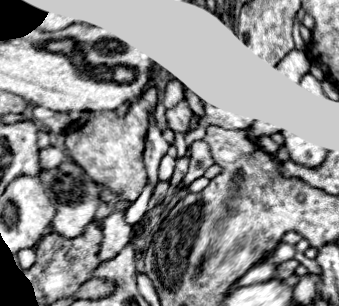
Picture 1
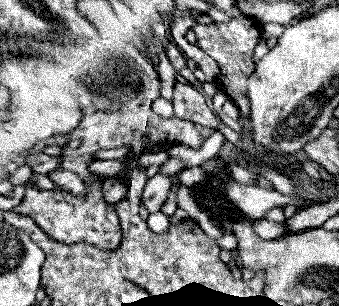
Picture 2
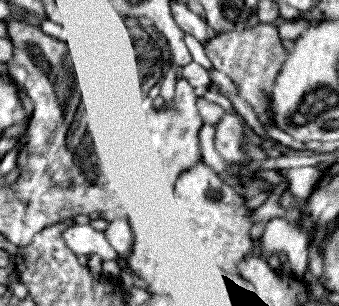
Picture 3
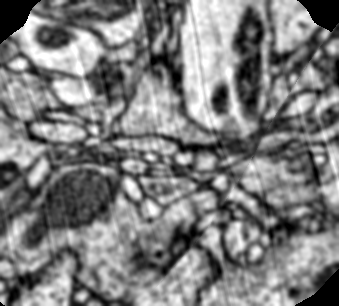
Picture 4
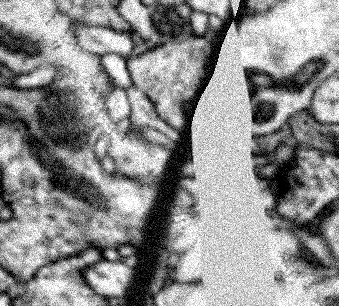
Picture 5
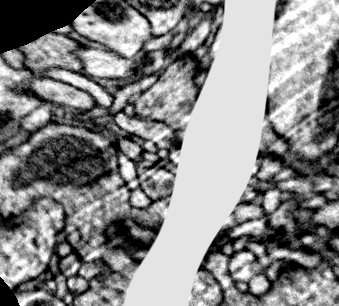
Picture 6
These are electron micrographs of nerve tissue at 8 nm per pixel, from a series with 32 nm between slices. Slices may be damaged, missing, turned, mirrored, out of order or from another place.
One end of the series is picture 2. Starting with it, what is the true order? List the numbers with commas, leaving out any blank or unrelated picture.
2, 6, 4, 1, 5, 3

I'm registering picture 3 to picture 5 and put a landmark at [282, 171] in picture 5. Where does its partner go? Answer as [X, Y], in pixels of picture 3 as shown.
[329, 169]

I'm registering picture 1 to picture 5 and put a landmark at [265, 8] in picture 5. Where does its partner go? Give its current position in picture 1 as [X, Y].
[17, 97]

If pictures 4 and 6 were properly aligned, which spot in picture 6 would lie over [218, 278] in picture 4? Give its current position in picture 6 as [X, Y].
[216, 304]

